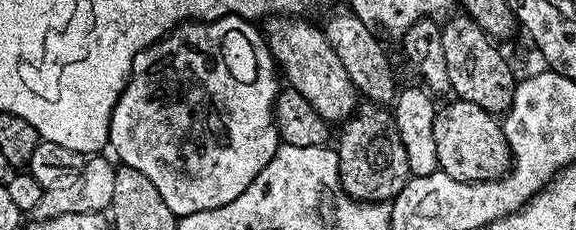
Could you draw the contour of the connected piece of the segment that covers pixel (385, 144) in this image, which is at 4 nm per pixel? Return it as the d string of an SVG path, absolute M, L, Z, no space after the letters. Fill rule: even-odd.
M369 102L363 103L349 120L341 125L342 137L336 143L338 181L354 200L359 202L390 202L410 181L408 154L400 142L391 109Z

